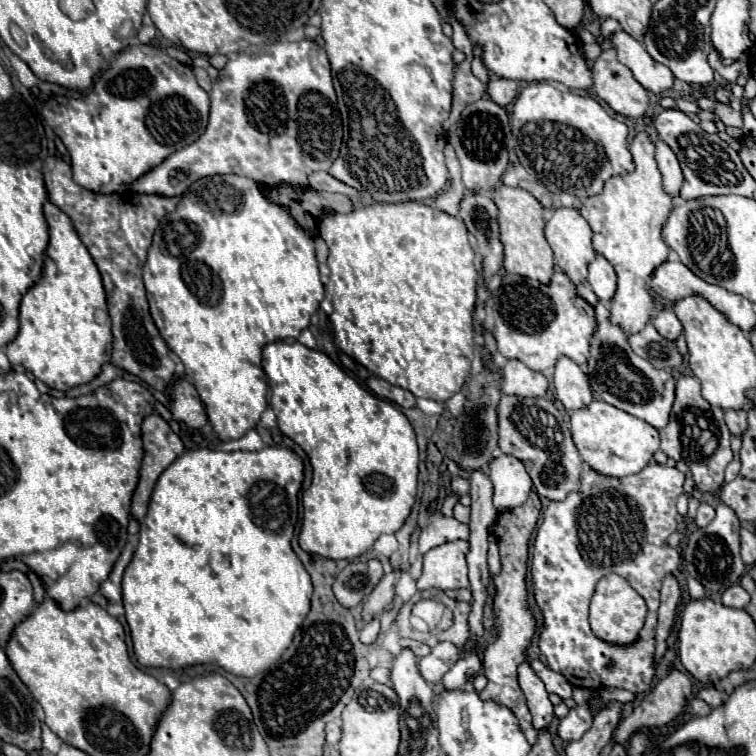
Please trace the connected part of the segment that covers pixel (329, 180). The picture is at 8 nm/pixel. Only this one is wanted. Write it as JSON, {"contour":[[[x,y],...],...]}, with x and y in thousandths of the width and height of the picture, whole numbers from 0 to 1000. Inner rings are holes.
{"contour":[[[433,226],[411,229],[411,234],[409,234],[409,247],[414,247],[414,250],[427,250],[427,253],[440,253],[440,255],[454,255],[454,258],[467,258],[467,255],[472,255],[470,250],[459,247],[456,242],[440,237]]]}

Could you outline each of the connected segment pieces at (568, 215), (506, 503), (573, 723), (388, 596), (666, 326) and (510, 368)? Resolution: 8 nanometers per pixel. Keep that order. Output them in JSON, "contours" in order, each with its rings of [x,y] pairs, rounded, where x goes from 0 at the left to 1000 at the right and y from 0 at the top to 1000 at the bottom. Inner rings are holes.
{"contours":[[[[742,274],[734,276],[721,298],[721,313],[734,335],[734,348],[747,358],[758,377],[776,369],[776,351],[787,343],[782,327],[784,306],[766,279]]],[[[668,599],[649,610],[647,631],[652,636],[652,668],[657,676],[692,668],[705,644],[694,615],[684,604]]],[[[763,933],[753,940],[750,948],[742,951],[739,975],[750,983],[763,980],[766,975],[771,975],[771,970],[776,970],[776,964],[782,964],[782,954],[784,954],[784,940],[779,940],[776,933]]],[[[528,753],[507,761],[507,766],[499,771],[499,776],[493,779],[493,784],[485,790],[485,795],[480,800],[480,821],[488,821],[493,813],[501,813],[517,803],[520,774],[522,774],[522,769],[528,769],[528,763],[530,763]]],[[[877,409],[864,427],[866,427],[866,435],[872,438],[872,443],[880,446],[882,451],[896,451],[896,446],[903,438],[901,425],[896,422],[896,417],[888,409]]],[[[673,475],[671,483],[663,488],[663,520],[668,522],[689,522],[689,525],[716,525],[724,520],[724,501],[713,491],[700,488],[684,475]]]]}

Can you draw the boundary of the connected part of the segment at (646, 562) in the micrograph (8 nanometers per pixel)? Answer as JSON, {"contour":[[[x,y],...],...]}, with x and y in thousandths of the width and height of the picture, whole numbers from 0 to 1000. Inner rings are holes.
{"contour":[[[861,610],[848,626],[840,626],[840,628],[829,628],[829,631],[798,631],[795,626],[787,626],[787,620],[782,620],[779,615],[774,615],[771,620],[771,631],[769,631],[769,644],[763,652],[753,652],[745,663],[729,663],[724,668],[724,673],[718,676],[718,689],[710,700],[710,710],[708,710],[708,721],[705,721],[705,747],[702,747],[702,761],[705,761],[705,771],[708,771],[708,795],[710,800],[716,803],[716,811],[718,811],[718,835],[713,840],[713,858],[716,864],[724,869],[724,880],[747,893],[753,898],[755,906],[761,909],[771,909],[771,901],[779,901],[779,911],[798,911],[798,909],[819,909],[819,911],[829,911],[835,917],[853,917],[861,911],[861,901],[866,896],[866,827],[869,827],[869,806],[872,806],[872,779],[874,779],[874,769],[880,766],[880,761],[890,758],[896,750],[898,750],[898,731],[896,726],[890,726],[885,718],[882,718],[882,710],[896,700],[896,657],[906,652],[903,647],[903,639],[906,639],[906,628],[896,620],[896,618],[882,618],[882,615],[872,615],[866,610]],[[806,758],[816,758],[821,763],[829,763],[835,776],[848,784],[848,790],[853,792],[856,803],[858,803],[858,813],[853,819],[853,829],[848,832],[845,837],[845,845],[837,848],[835,853],[808,853],[792,843],[787,843],[787,837],[782,837],[782,829],[779,829],[779,795],[782,795],[782,787],[787,782],[787,774],[795,763],[806,761]],[[806,874],[813,874],[813,882],[811,885],[803,885],[803,877]]]}

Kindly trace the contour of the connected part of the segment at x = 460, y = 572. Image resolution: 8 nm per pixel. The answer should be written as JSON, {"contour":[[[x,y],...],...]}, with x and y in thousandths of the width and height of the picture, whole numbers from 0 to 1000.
{"contour":[[[597,716],[597,718],[586,718],[575,726],[570,726],[562,737],[560,737],[560,758],[552,769],[552,776],[557,782],[562,779],[610,779],[610,776],[620,776],[620,766],[618,766],[618,716]]]}

